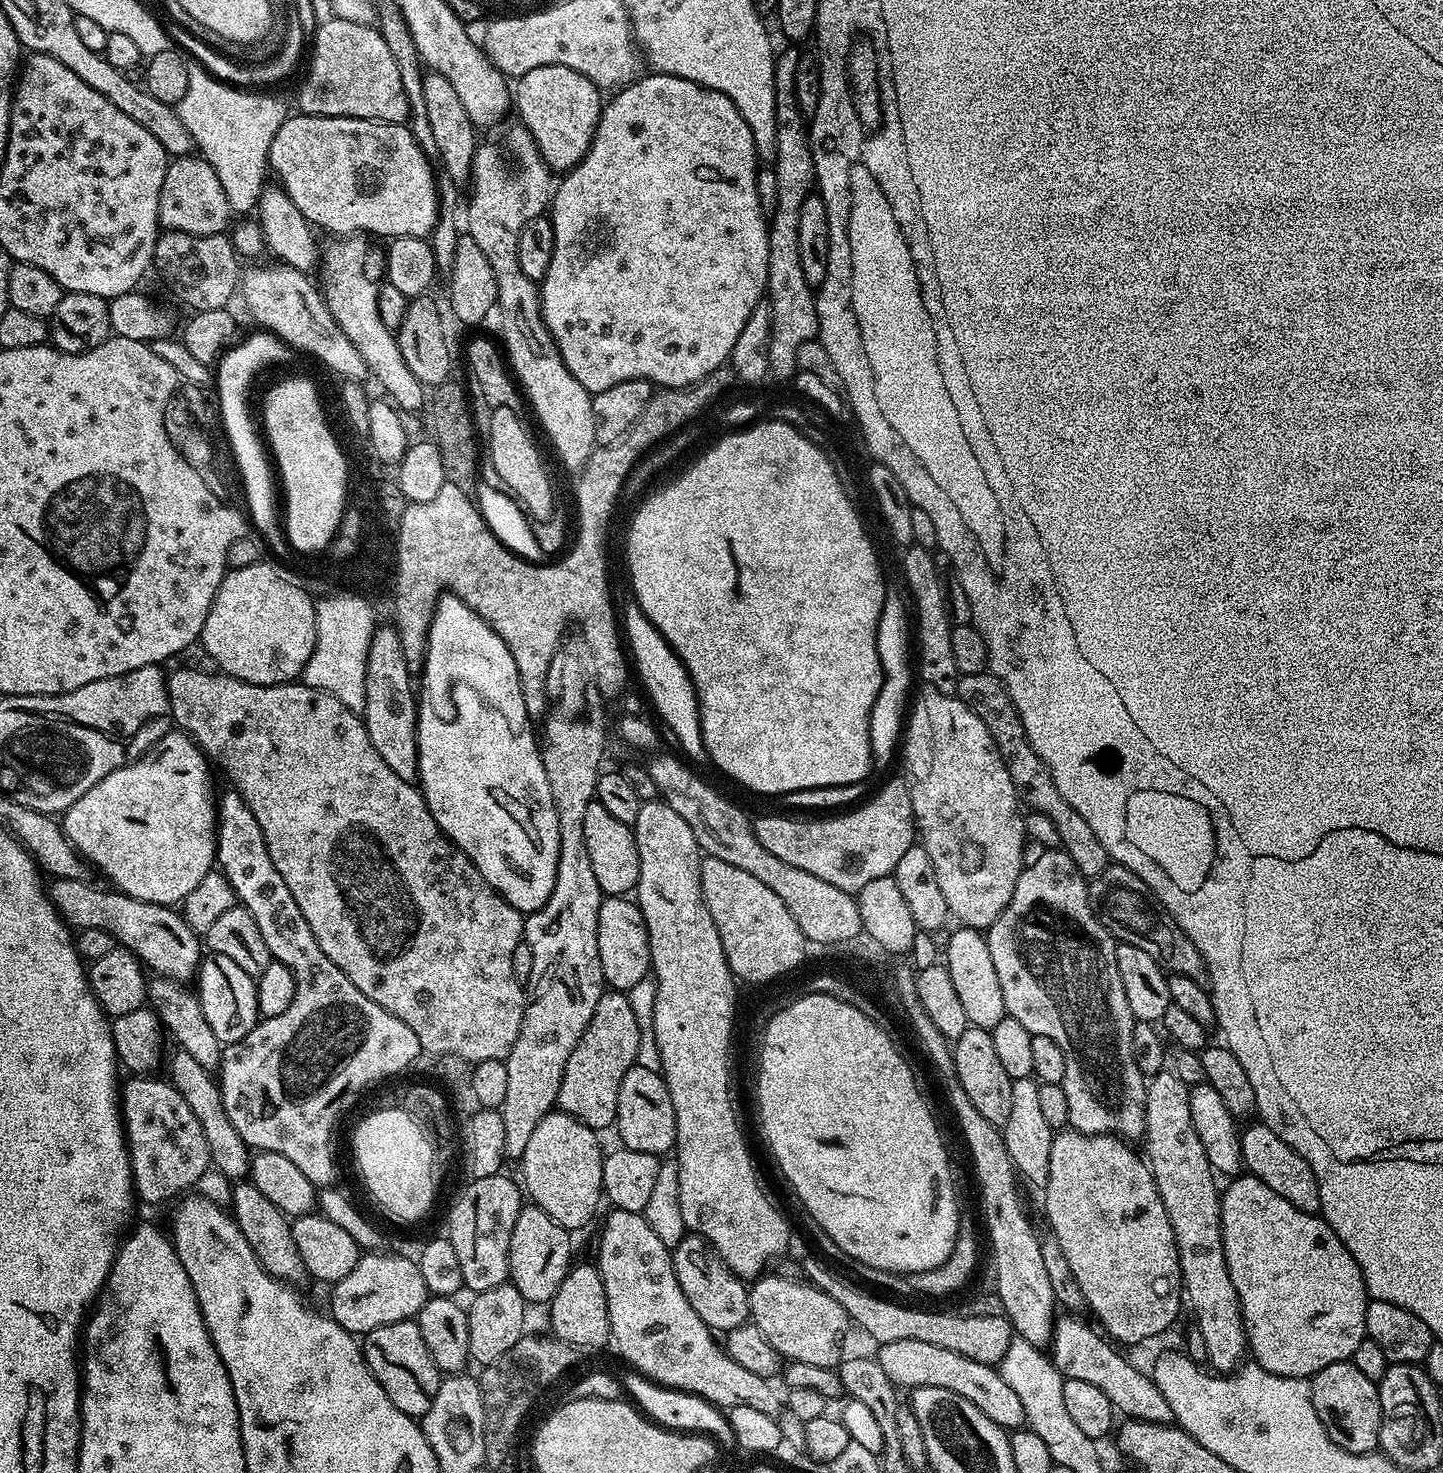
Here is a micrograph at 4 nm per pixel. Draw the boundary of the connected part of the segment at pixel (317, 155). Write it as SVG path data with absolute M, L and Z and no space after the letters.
M292 114L289 115L287 120L282 122L282 126L278 126L278 134L274 134L274 142L270 142L270 150L268 151L268 166L271 175L276 175L275 178L278 184L283 188L286 194L290 198L290 202L294 204L301 211L302 215L308 220L310 225L315 226L317 229L319 227L324 232L332 232L333 237L343 238L346 236L354 236L357 234L371 234L373 237L381 238L391 238L393 236L423 236L425 238L431 237L432 231L435 229L436 220L439 218L439 202L437 200L436 183L437 175L432 174L432 164L433 161L426 155L420 148L418 142L415 141L414 134L411 132L408 126L404 124L380 124L377 120L359 120L358 118L346 118L345 116L306 116L303 114Z

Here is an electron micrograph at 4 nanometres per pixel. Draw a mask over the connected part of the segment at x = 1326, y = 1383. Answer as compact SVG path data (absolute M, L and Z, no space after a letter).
M1351 1361L1331 1363L1315 1373L1310 1380L1311 1400L1319 1420L1336 1445L1348 1453L1368 1453L1379 1447L1381 1400L1375 1381L1366 1378Z

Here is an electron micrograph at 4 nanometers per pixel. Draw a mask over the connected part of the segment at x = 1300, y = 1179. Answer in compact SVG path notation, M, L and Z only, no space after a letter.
M1255 1122L1247 1129L1241 1131L1240 1151L1244 1159L1247 1171L1259 1178L1264 1185L1270 1186L1276 1194L1286 1198L1292 1206L1296 1206L1303 1212L1315 1212L1320 1209L1320 1195L1318 1194L1317 1176L1296 1151L1291 1150L1282 1138L1278 1138L1270 1126L1263 1122Z

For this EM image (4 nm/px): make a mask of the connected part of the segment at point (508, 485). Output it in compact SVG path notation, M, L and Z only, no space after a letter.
M492 408L490 414L492 414L488 420L488 456L492 459L489 460L490 466L498 474L498 478L502 478L504 488L519 501L520 507L532 520L553 519L555 512L552 511L556 508L556 496L552 493L552 480L544 469L544 460L540 457L527 426L520 421L521 413L515 408Z

